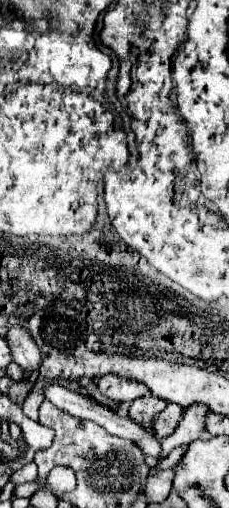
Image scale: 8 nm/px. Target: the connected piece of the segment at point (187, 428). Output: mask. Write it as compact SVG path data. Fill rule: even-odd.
M189 404L185 408L183 418L177 424L177 430L169 438L165 438L161 442L163 452L161 452L161 458L157 458L158 462L167 458L169 452L175 446L179 446L179 444L191 444L191 442L195 442L197 438L203 436L203 430L205 430L205 410L209 410L209 408L205 408L201 404Z

